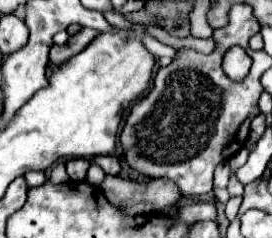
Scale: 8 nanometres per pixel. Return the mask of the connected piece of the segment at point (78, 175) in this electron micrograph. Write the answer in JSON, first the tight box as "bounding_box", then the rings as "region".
{"bounding_box":[67,158,89,182],"region":[[[75,158],[75,160],[67,160],[67,174],[71,180],[75,182],[81,182],[85,180],[85,174],[87,174],[87,168],[89,168],[89,160],[85,158]]]}

